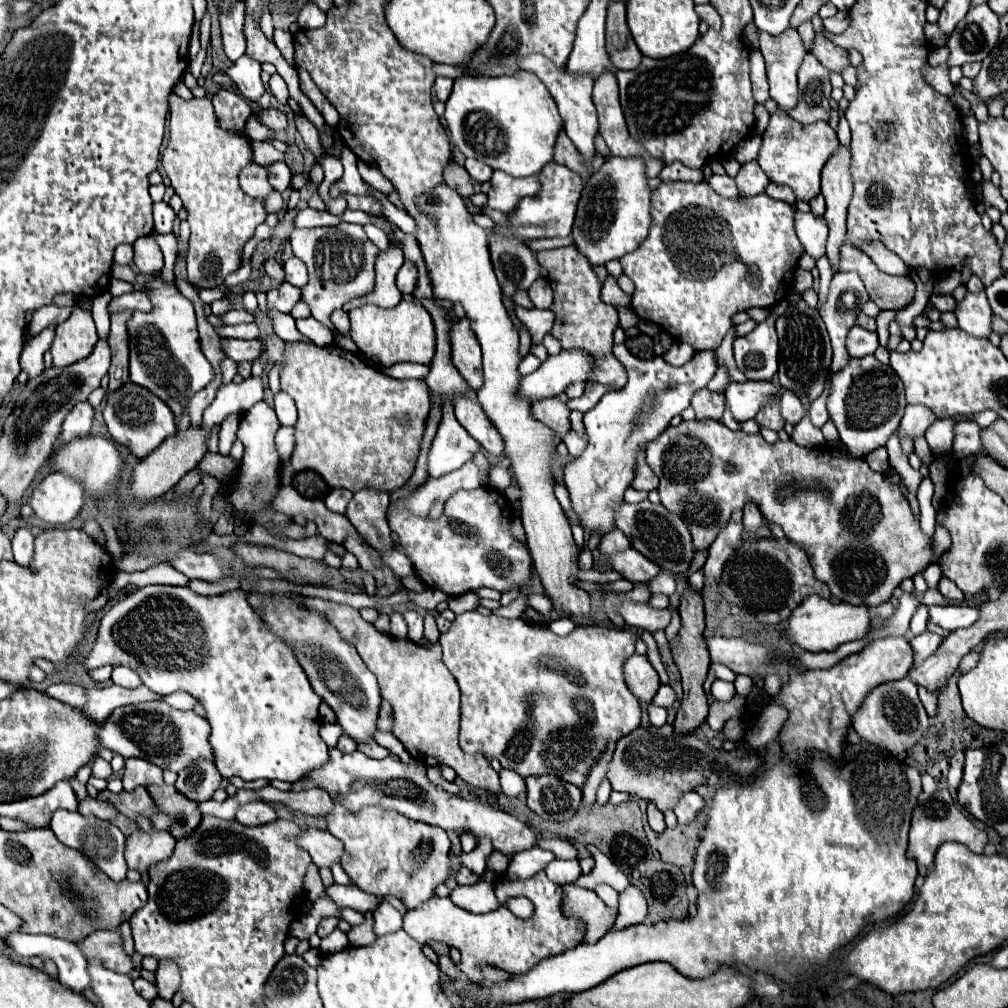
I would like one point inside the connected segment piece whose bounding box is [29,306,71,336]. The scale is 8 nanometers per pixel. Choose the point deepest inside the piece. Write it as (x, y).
(44, 317)

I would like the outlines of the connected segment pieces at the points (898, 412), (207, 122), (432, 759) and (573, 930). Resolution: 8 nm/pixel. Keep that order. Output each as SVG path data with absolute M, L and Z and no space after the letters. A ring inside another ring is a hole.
M875 356L851 358L847 366L835 372L831 378L827 410L839 430L841 442L855 458L865 458L871 450L885 446L889 436L897 432L905 406L907 402L903 396L903 382L899 376L895 376L891 366L883 366Z
M177 94L169 96L169 144L161 156L163 170L171 180L175 194L183 200L187 210L187 222L191 228L189 254L187 254L187 276L197 288L217 288L225 278L239 270L243 246L253 238L255 228L265 222L265 200L245 194L239 186L239 174L245 166L253 164L251 142L237 132L229 132L219 126L209 98L183 100Z
M305 598L303 602L309 610L323 612L327 620L331 620L341 632L343 640L357 648L367 668L377 676L381 696L393 706L395 726L391 732L415 760L427 766L447 764L457 772L459 778L463 778L471 786L485 788L495 794L501 790L499 774L491 768L489 760L481 754L467 754L459 746L461 692L455 678L441 660L439 642L431 648L421 648L411 640L399 640L389 634L377 632L375 626L365 622L359 610L351 606L329 602L323 598Z
M537 872L527 880L509 880L507 876L497 876L495 896L499 900L499 908L495 912L473 914L453 904L449 897L432 897L427 904L423 904L423 908L409 910L403 916L403 930L421 944L427 940L439 940L447 946L459 948L463 956L461 972L471 982L483 980L479 970L481 964L491 964L510 974L520 974L547 956L555 956L583 944L583 922L563 916L561 892L561 886L551 882L545 872ZM517 896L525 896L535 904L535 912L529 920L517 918L507 908L507 900Z

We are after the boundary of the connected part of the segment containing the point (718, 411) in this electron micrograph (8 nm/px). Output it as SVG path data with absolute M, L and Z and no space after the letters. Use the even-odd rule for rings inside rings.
M701 388L693 394L691 406L697 414L697 420L721 420L725 410L725 396L721 392L711 392L709 388Z

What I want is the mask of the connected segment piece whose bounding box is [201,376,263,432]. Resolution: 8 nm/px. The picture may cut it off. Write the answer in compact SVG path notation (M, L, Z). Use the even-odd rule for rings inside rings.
M247 378L241 384L225 384L219 388L211 406L207 406L203 414L201 428L209 432L213 426L221 424L229 414L245 414L251 406L263 400L263 384L261 378Z

